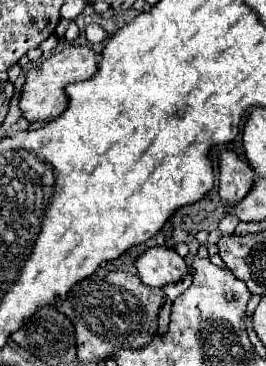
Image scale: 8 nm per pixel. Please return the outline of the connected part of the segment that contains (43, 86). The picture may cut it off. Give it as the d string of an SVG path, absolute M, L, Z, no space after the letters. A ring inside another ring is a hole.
M66 46L60 52L54 52L50 58L42 60L36 68L28 70L26 82L24 82L22 94L20 94L20 104L18 104L22 110L22 116L30 124L46 122L48 118L60 116L68 106L64 88L72 82L88 80L90 76L96 74L96 68L98 68L98 56L88 46Z

